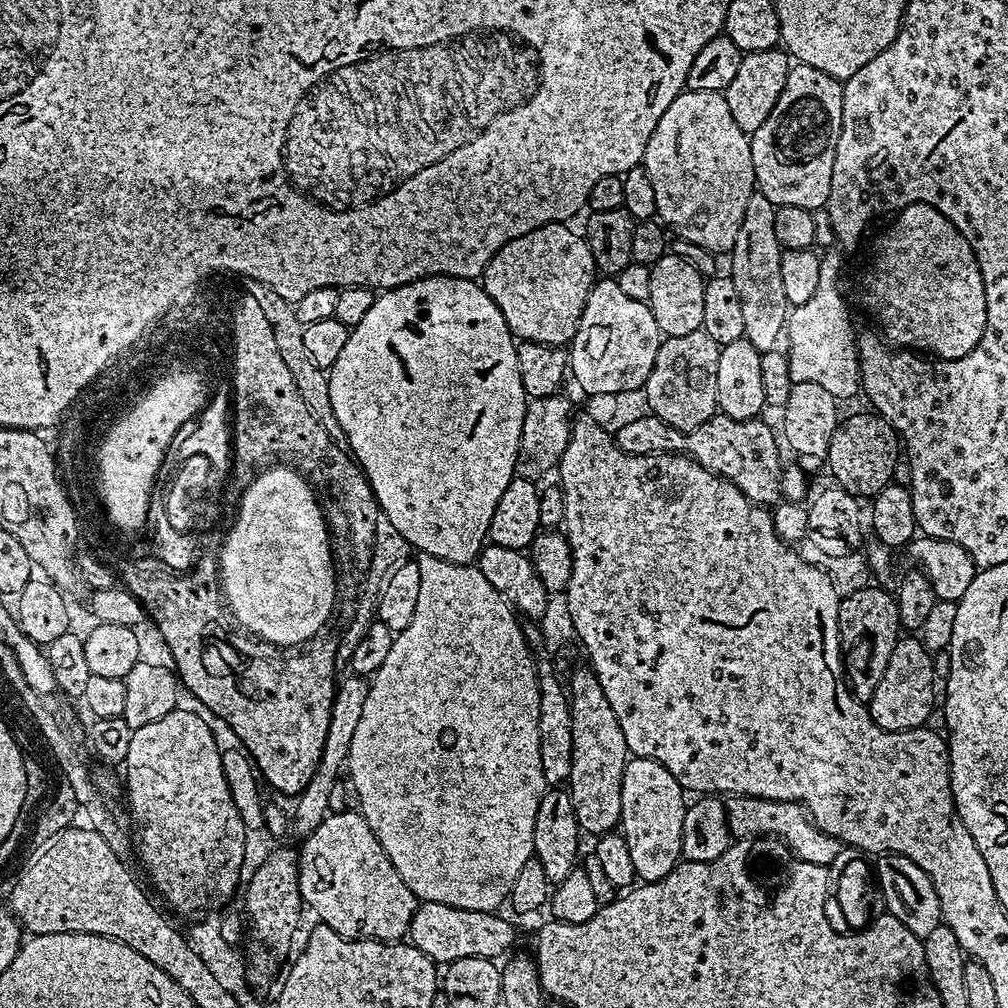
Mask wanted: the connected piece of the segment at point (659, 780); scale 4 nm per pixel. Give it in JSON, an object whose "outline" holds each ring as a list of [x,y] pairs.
{"outline":[[[641,756],[629,759],[624,767],[622,778],[622,814],[619,827],[626,846],[630,846],[630,858],[634,861],[634,870],[643,883],[653,884],[682,860],[682,822],[686,807],[685,789],[656,760]]]}

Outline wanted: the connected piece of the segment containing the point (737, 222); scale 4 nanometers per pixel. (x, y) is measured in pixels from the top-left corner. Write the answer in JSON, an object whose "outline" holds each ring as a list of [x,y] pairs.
{"outline":[[[680,92],[678,98],[666,106],[666,114],[658,118],[658,126],[654,126],[654,134],[650,134],[642,161],[650,174],[650,182],[654,182],[656,216],[677,237],[706,247],[715,254],[731,253],[734,238],[738,238],[738,226],[742,226],[742,214],[746,214],[746,202],[756,188],[751,145],[749,133],[734,122],[734,114],[730,114],[723,92]]]}

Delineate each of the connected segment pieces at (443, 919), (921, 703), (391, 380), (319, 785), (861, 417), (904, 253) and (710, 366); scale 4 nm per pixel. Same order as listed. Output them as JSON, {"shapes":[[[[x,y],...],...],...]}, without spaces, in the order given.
{"shapes":[[[[425,900],[418,904],[406,936],[414,947],[422,950],[422,954],[426,954],[440,966],[471,956],[500,958],[503,952],[513,951],[511,948],[516,940],[516,932],[510,921],[496,915],[500,914],[492,910],[477,910],[472,906],[455,908],[442,902]]],[[[908,634],[897,640],[890,654],[890,662],[884,664],[878,686],[867,697],[866,707],[872,721],[884,732],[909,732],[923,728],[930,714],[938,707],[938,680],[933,653],[928,651],[923,639]]],[[[427,276],[381,291],[374,306],[370,306],[370,310],[362,317],[362,322],[350,329],[346,346],[342,354],[338,354],[338,362],[334,362],[327,373],[330,406],[334,410],[334,418],[338,418],[342,436],[348,439],[347,447],[368,477],[383,519],[388,520],[390,526],[398,530],[398,534],[402,534],[405,545],[412,547],[413,544],[417,553],[425,552],[455,564],[472,564],[484,549],[490,530],[490,518],[494,518],[494,506],[498,506],[498,498],[502,498],[506,486],[510,486],[512,477],[516,475],[522,418],[528,409],[529,399],[524,394],[522,374],[518,374],[517,343],[510,326],[506,326],[506,318],[502,318],[502,310],[498,310],[494,298],[486,294],[483,283],[461,276]]],[[[355,674],[341,679],[336,685],[336,693],[332,699],[330,710],[330,726],[326,730],[326,742],[322,746],[322,758],[318,762],[318,770],[314,770],[314,778],[300,792],[295,801],[296,809],[290,812],[290,828],[296,831],[300,838],[311,835],[312,831],[329,816],[330,790],[341,779],[348,763],[348,751],[350,742],[354,739],[354,729],[358,727],[358,721],[362,718],[362,706],[366,706],[366,694],[368,693],[369,681]]],[[[867,411],[839,421],[826,457],[828,468],[836,479],[833,481],[858,498],[876,496],[886,485],[893,483],[895,462],[902,456],[902,444],[892,423],[875,411]]],[[[911,204],[900,209],[888,233],[876,244],[868,269],[860,276],[860,300],[877,320],[885,340],[904,350],[919,350],[941,360],[962,358],[978,346],[988,311],[978,262],[962,234],[929,204]]],[[[702,330],[661,339],[658,358],[654,358],[654,370],[650,370],[642,389],[642,395],[648,399],[647,411],[683,432],[694,430],[694,426],[702,426],[702,422],[717,415],[718,354],[721,347]]]]}

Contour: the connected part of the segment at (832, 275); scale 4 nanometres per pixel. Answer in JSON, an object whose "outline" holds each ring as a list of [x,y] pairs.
{"outline":[[[839,247],[823,249],[818,266],[818,290],[808,301],[795,305],[789,311],[786,325],[786,344],[788,340],[788,376],[792,384],[814,382],[836,396],[837,401],[844,402],[851,396],[860,396],[860,355],[856,349],[857,329],[852,329],[852,316],[848,313],[848,304],[844,301],[844,292],[840,289],[840,263],[845,253]]]}

